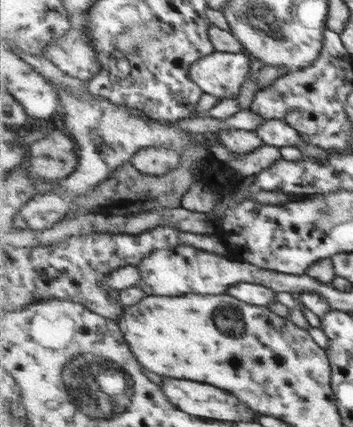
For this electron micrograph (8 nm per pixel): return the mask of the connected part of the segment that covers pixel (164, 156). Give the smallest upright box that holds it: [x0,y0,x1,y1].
[130,147,181,176]

